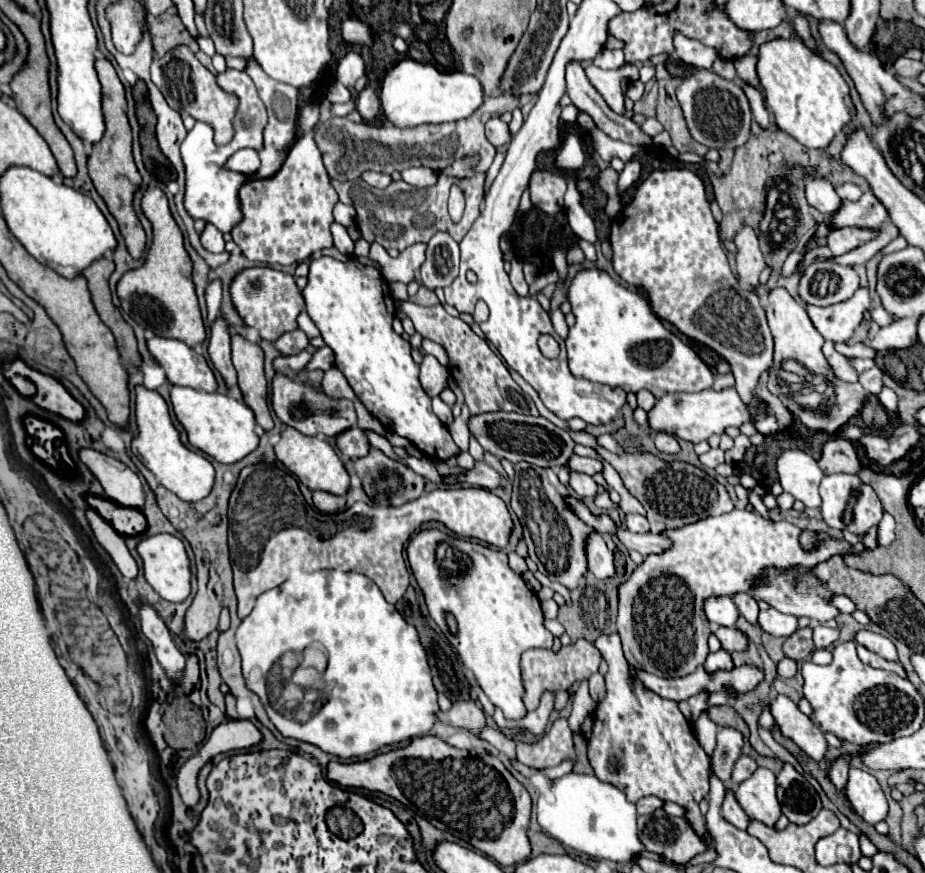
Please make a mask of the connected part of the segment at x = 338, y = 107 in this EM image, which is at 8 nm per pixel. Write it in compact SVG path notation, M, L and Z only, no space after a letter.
M352 92L352 100L348 104L332 104L330 112L334 116L348 116L348 112L352 112L356 108L356 92Z

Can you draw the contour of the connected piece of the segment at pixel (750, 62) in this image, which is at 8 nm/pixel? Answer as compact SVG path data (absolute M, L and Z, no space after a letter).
M746 54L742 58L736 58L734 64L736 64L736 72L738 72L740 82L746 82L746 84L752 84L752 86L760 88L758 76L756 76L756 56Z

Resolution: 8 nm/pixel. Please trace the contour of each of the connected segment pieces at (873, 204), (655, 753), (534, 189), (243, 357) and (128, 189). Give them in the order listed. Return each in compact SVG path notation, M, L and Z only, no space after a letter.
M866 190L858 202L844 202L842 208L828 220L834 224L834 228L878 228L888 220L888 210L884 204L880 204L880 200L876 200L872 190Z
M608 634L608 636L598 636L594 646L600 650L602 658L608 662L608 674L606 678L606 698L598 702L596 706L596 718L594 718L594 736L588 740L588 760L594 768L594 774L598 780L608 782L622 790L630 802L636 802L644 796L656 796L660 800L670 800L680 804L686 814L684 818L688 824L692 824L694 832L702 838L708 840L704 816L700 814L700 800L708 796L708 776L710 776L710 762L702 746L692 734L692 728L688 720L682 716L678 710L678 704L672 700L664 700L658 694L644 690L642 684L634 684L628 674L628 662L622 654L620 646L620 636L618 634Z
M534 170L530 178L530 200L534 208L546 214L556 214L562 210L564 194L566 178L562 174L550 170Z
M232 332L232 362L238 372L238 386L244 396L244 404L252 408L256 422L270 430L274 426L268 408L268 384L264 378L264 354L258 344Z
M96 58L96 72L98 72L100 84L102 84L102 112L104 112L106 132L104 132L100 144L92 144L92 152L88 156L88 176L92 178L96 192L106 202L110 214L116 218L130 256L140 258L144 244L146 244L146 234L132 208L132 194L140 184L140 174L138 174L138 168L132 158L132 134L130 134L130 124L126 118L124 86L120 84L112 64L106 58Z

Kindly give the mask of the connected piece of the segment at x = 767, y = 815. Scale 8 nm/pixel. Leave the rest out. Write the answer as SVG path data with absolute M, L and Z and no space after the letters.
M756 768L756 772L736 788L736 800L750 820L758 820L768 828L774 828L782 816L776 800L776 776L768 768Z

